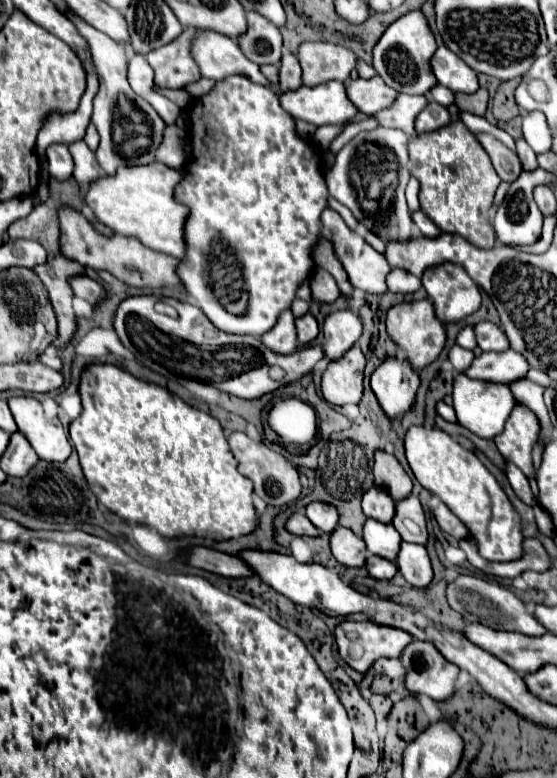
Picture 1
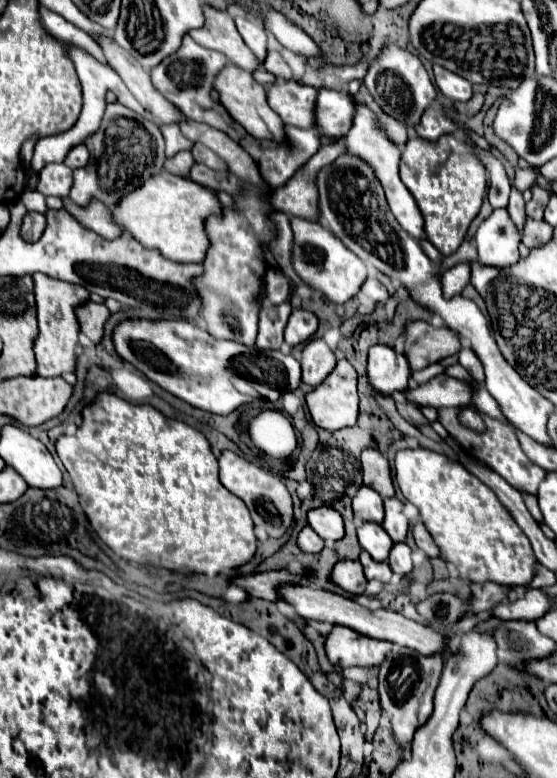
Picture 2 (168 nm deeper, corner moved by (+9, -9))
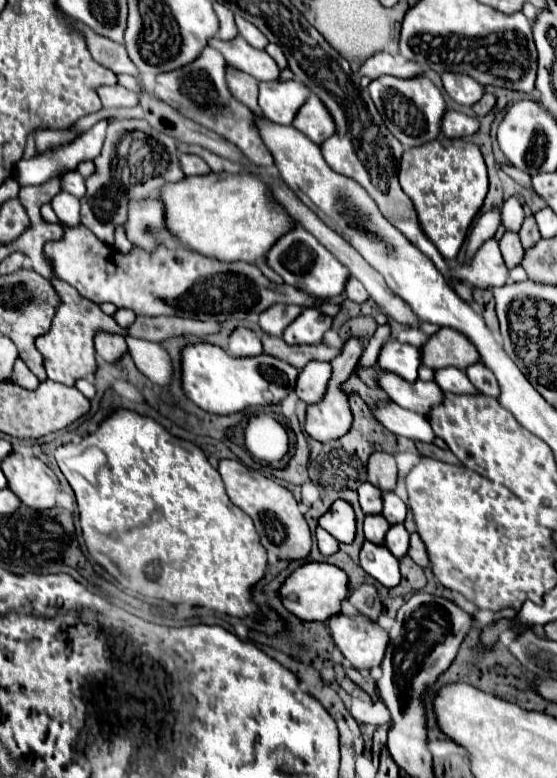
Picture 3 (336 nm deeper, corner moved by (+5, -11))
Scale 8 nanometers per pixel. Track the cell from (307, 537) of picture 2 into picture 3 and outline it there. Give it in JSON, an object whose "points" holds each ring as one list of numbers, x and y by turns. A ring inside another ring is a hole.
{"points":[[317,528,317,544,319,544,319,552,323,554,323,556,329,556,329,554,335,554,337,550,339,550,339,542,331,536,331,534,327,534,323,528]]}

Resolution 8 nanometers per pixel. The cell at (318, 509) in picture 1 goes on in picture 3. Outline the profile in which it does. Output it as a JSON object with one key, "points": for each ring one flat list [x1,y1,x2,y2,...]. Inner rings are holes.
{"points":[[337,500,329,508,329,512,319,518,319,526,325,528,335,540,351,544,355,538,355,514,351,504,345,504,345,500]]}

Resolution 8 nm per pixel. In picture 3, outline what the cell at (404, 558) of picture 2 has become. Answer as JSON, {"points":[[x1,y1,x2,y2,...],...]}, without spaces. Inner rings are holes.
{"points":[[397,524,397,526,391,526,391,530,387,532,387,538,385,538,385,546,389,548,389,552,401,560,407,556,409,552,409,532,405,530,403,524]]}

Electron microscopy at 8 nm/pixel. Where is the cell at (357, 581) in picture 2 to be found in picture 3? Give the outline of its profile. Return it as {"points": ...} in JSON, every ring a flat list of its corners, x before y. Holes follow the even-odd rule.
{"points":[[361,584,357,590,353,590,349,594,349,602,365,616,369,616,371,620,377,620,379,612,381,612,381,598,375,590,373,584]]}

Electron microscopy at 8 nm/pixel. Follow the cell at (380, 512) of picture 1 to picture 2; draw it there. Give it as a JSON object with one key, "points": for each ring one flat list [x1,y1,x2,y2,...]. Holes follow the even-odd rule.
{"points":[[361,486,353,498,355,518,363,522,383,522,383,498,367,486]]}

